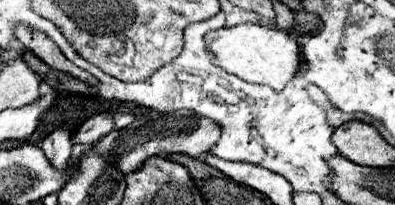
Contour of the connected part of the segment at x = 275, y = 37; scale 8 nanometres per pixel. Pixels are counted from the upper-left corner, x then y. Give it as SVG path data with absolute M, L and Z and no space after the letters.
M241 23L235 27L223 27L217 31L209 31L205 35L207 51L213 55L213 63L225 69L231 75L247 83L267 85L273 91L281 91L299 69L299 45L297 41L275 27L265 27L257 23Z

